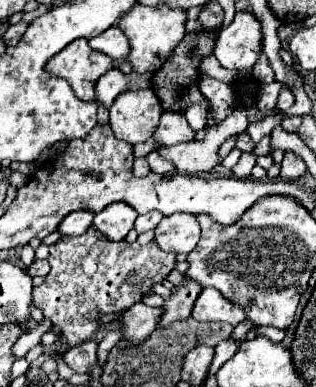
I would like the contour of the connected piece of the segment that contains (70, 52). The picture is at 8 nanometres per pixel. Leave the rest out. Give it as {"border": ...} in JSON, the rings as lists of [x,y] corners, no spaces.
{"border":[[[87,39],[69,43],[63,51],[53,55],[47,63],[47,71],[55,77],[65,79],[73,93],[83,101],[95,99],[97,79],[115,67],[115,61],[101,51],[93,51]]]}

